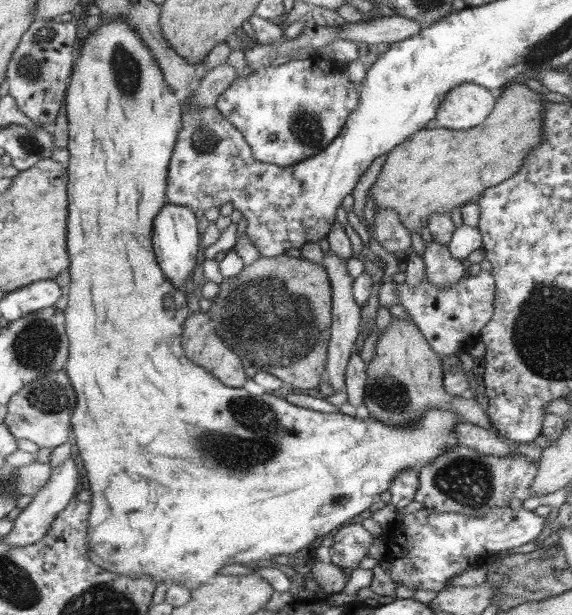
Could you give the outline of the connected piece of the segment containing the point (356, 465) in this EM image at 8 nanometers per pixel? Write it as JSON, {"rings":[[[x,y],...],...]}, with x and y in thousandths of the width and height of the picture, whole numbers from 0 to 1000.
{"rings":[[[198,29],[191,33],[187,39],[177,36],[168,50],[157,52],[149,67],[142,75],[135,75],[135,83],[131,85],[131,104],[129,112],[122,128],[119,130],[119,140],[114,153],[114,167],[119,190],[119,213],[121,228],[117,236],[117,246],[121,246],[121,317],[128,317],[128,343],[121,343],[121,408],[128,408],[128,434],[119,434],[122,447],[121,470],[117,472],[117,499],[112,504],[112,511],[117,515],[117,543],[119,551],[124,554],[124,574],[119,577],[117,590],[117,611],[121,618],[126,620],[126,629],[135,636],[135,659],[133,668],[126,675],[128,683],[128,704],[131,706],[131,720],[135,720],[135,733],[138,733],[138,743],[145,750],[145,759],[149,759],[149,772],[152,772],[152,782],[156,782],[156,797],[159,797],[159,841],[154,844],[154,876],[156,876],[156,909],[163,915],[170,917],[170,922],[178,922],[184,928],[192,928],[194,932],[203,932],[205,935],[227,935],[229,938],[240,938],[241,935],[264,935],[274,946],[278,943],[288,945],[292,951],[302,948],[318,950],[327,961],[348,954],[351,948],[365,948],[381,932],[385,925],[390,925],[395,919],[407,919],[409,915],[439,919],[439,915],[451,915],[451,912],[463,912],[463,909],[474,911],[476,906],[483,902],[512,902],[523,894],[530,894],[531,889],[544,886],[554,873],[565,873],[579,870],[579,867],[589,862],[594,855],[610,852],[619,846],[629,844],[642,836],[645,824],[652,821],[652,813],[656,807],[663,807],[684,789],[689,772],[694,772],[699,766],[712,761],[731,763],[740,759],[743,754],[755,751],[764,741],[778,740],[781,730],[792,730],[799,727],[802,719],[795,712],[795,694],[802,694],[802,683],[799,676],[788,668],[764,667],[764,663],[753,663],[750,668],[740,673],[740,680],[733,680],[729,686],[722,689],[712,689],[705,694],[684,694],[670,686],[663,686],[659,680],[645,678],[645,683],[628,683],[624,678],[612,678],[610,675],[600,675],[600,672],[558,672],[554,668],[545,668],[544,665],[530,665],[526,662],[517,662],[509,655],[503,655],[500,649],[491,649],[491,646],[481,646],[481,642],[470,642],[465,639],[462,642],[439,642],[425,631],[407,631],[397,629],[378,616],[372,608],[355,598],[344,595],[341,590],[334,589],[327,580],[323,580],[322,567],[316,558],[316,543],[320,538],[320,524],[336,511],[334,502],[327,498],[327,485],[320,470],[311,470],[301,465],[301,460],[294,455],[292,449],[285,447],[285,441],[278,434],[273,423],[273,415],[269,410],[269,402],[266,397],[266,379],[267,379],[267,358],[271,351],[288,337],[290,332],[290,288],[294,280],[294,272],[299,268],[301,250],[306,249],[308,231],[313,228],[313,216],[318,205],[318,179],[320,166],[316,156],[311,156],[294,141],[290,130],[287,128],[285,115],[273,101],[271,91],[266,89],[264,78],[259,76],[257,70],[245,62],[245,54],[240,47],[233,46],[233,41],[226,39],[222,29]]]}

